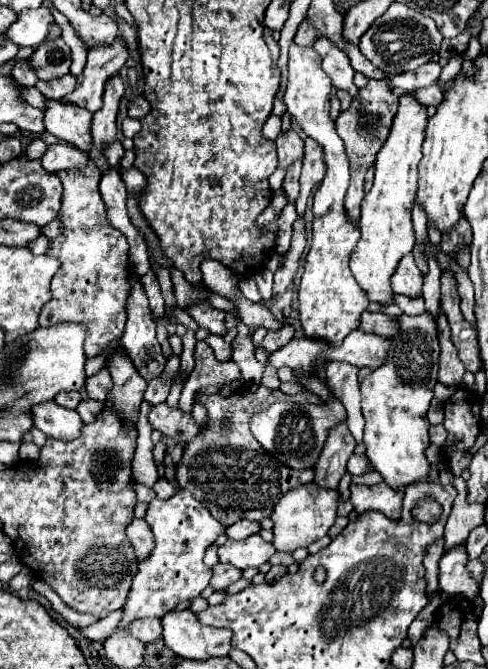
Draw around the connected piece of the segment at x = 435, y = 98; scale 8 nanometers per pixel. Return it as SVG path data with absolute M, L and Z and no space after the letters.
M431 85L431 87L425 87L425 89L415 89L415 91L411 91L413 95L415 95L415 99L419 101L419 103L423 103L423 105L433 105L433 107L437 107L441 101L443 101L443 91L437 87L437 85Z

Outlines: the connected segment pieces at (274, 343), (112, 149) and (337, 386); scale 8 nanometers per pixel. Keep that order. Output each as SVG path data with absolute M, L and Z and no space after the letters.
M283 325L283 329L279 329L279 331L267 331L267 335L263 337L263 341L261 343L253 343L253 347L255 349L263 349L267 355L271 355L273 351L277 351L277 349L281 349L283 345L287 345L291 339L293 339L293 327L291 325Z
M115 139L113 143L107 143L107 145L105 145L103 155L105 155L107 163L109 163L111 167L115 167L117 163L121 163L121 159L123 159L123 155L125 155L125 149L123 149L121 141L117 141L117 139Z
M329 361L325 367L325 385L341 399L343 407L347 409L347 419L353 423L349 425L349 431L361 443L363 439L363 415L361 415L361 391L359 391L359 381L357 381L357 367L341 361Z

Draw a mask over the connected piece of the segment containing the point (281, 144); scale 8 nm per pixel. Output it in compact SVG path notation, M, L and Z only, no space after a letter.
M289 129L285 133L277 135L277 155L279 155L279 167L289 167L293 161L303 157L305 141L297 135L297 131Z

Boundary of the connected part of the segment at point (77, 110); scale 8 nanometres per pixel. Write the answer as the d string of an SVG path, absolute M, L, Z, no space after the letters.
M47 101L45 131L55 135L57 139L63 139L65 143L71 143L87 155L91 153L93 145L91 119L93 115L89 111L83 111L81 107L71 107L71 103L61 101Z

